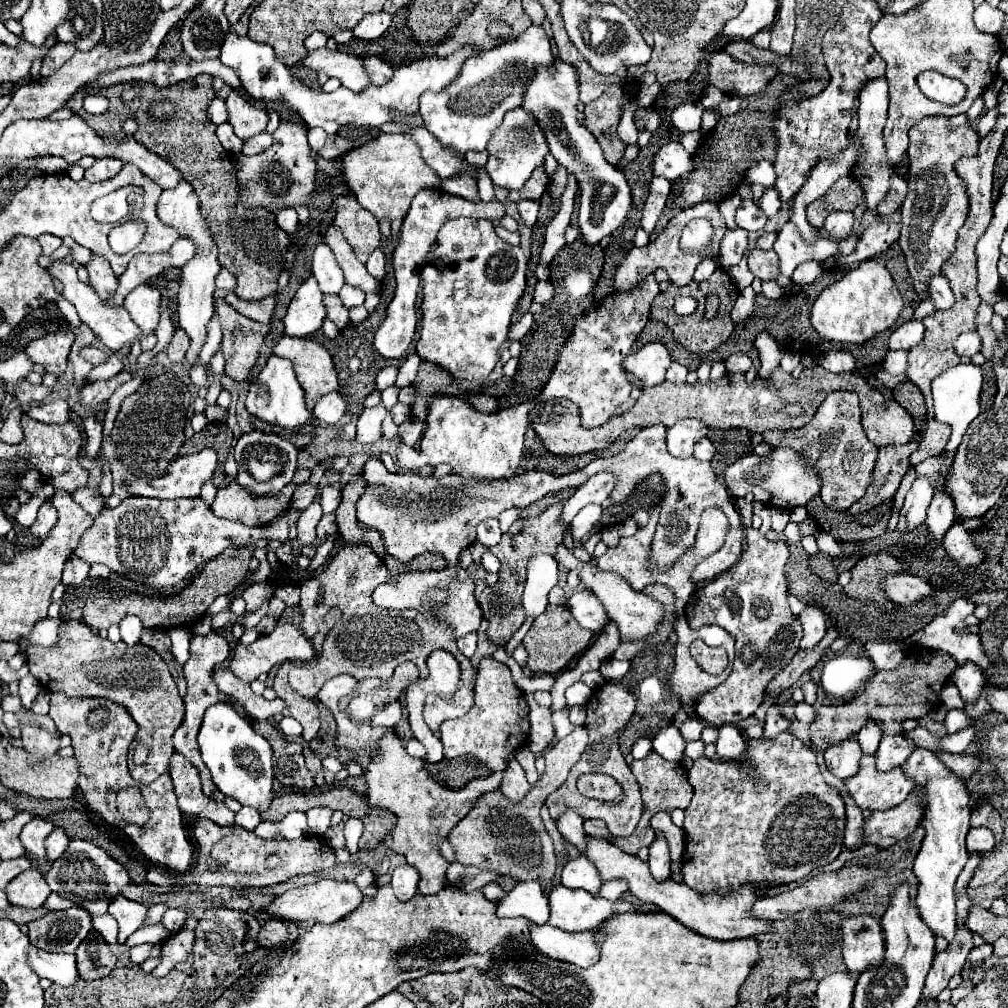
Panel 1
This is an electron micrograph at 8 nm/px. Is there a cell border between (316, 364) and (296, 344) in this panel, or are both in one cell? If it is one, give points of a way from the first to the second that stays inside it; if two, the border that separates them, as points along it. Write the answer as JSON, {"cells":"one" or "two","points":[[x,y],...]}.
{"cells":"one","points":[[304,355]]}

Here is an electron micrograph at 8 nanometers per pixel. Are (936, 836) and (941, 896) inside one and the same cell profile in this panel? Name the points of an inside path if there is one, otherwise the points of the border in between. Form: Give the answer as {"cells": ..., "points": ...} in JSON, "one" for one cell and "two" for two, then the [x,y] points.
{"cells":"one","points":[[945,853]]}

